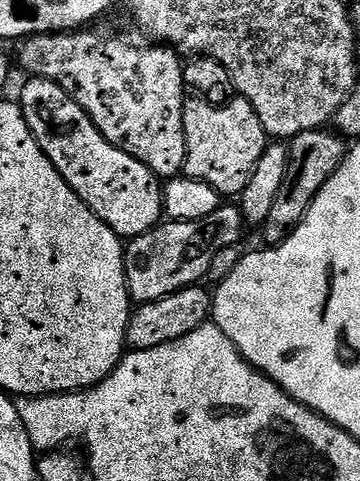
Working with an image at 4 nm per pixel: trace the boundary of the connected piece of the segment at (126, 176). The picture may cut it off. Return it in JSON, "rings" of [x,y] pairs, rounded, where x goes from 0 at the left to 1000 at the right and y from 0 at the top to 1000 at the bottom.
{"rings":[[[81,158],[75,166],[56,185],[53,222],[67,233],[67,245],[94,289],[106,289],[106,306],[117,306],[128,331],[150,339],[161,364],[183,372],[183,380],[211,399],[217,414],[228,414],[228,422],[239,422],[239,430],[250,430],[250,439],[261,439],[261,447],[272,447],[272,455],[294,462],[339,497],[392,493],[397,484],[411,484],[447,466],[458,449],[447,370],[422,360],[417,347],[406,347],[406,339],[383,339],[372,322],[350,322],[350,314],[303,297],[283,272],[261,264],[242,231],[161,170],[92,158]]]}

